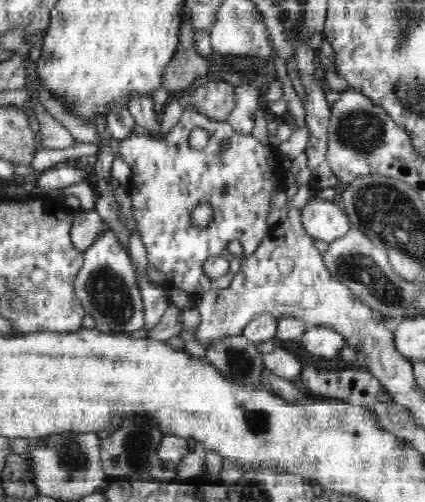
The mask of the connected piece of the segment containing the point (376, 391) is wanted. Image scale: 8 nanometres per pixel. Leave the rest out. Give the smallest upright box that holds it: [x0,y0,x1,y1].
[296,366,384,407]

